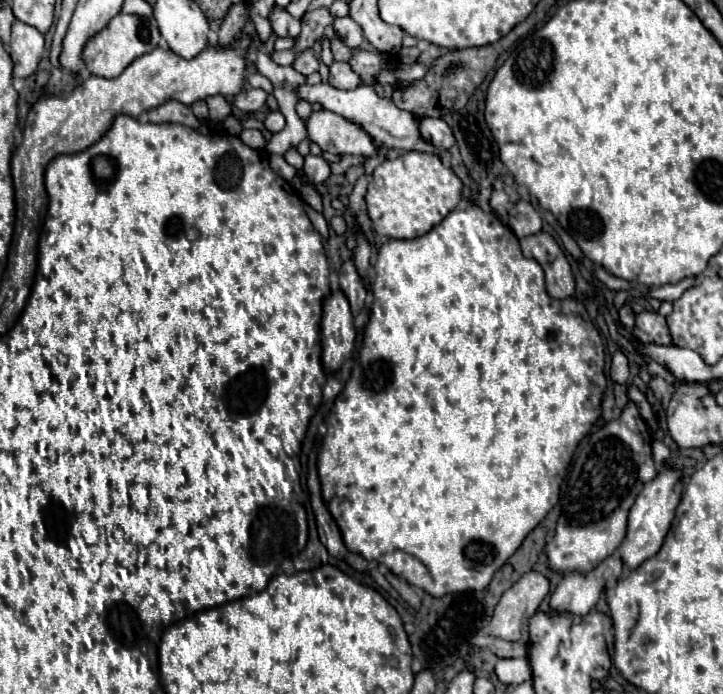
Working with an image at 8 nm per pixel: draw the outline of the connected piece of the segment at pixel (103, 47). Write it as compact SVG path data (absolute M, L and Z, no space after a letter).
M116 14L102 32L98 32L92 40L86 42L82 58L86 68L94 76L112 78L118 76L136 56L142 56L144 52L152 52L152 48L156 48L158 42L160 42L160 32L154 20L140 18L134 14Z

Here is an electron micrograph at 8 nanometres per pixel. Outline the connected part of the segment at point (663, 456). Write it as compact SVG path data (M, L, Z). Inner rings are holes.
M654 442L654 444L652 444L652 458L654 458L656 464L666 462L666 460L670 458L670 450L668 450L668 446L666 446L664 442Z

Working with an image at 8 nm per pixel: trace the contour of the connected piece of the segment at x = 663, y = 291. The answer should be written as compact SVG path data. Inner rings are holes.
M684 278L676 284L664 284L660 288L654 288L654 290L648 290L650 296L658 298L658 300L668 300L668 302L674 302L678 300L688 288L692 288L696 284L696 278Z

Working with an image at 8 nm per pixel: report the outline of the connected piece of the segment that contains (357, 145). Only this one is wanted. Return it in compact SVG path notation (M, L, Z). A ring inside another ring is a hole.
M328 110L312 112L308 118L308 138L316 142L324 152L332 154L360 154L364 158L378 154L376 144L364 136L362 128L348 124L344 116L336 116L336 112Z

